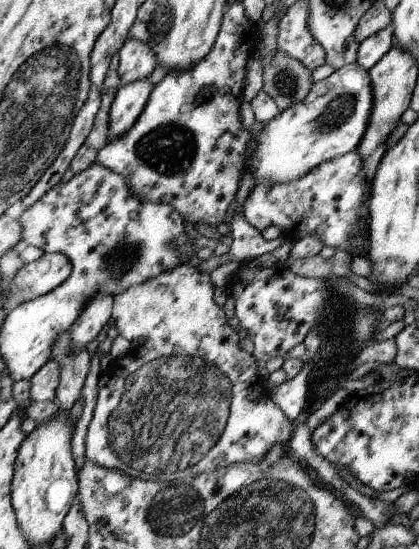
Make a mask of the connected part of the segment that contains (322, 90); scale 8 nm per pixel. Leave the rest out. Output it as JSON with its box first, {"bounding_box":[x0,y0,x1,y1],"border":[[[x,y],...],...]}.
{"bounding_box":[248,61,372,185],"border":[[[357,61],[336,69],[324,80],[312,82],[303,101],[292,103],[275,114],[257,133],[255,147],[248,159],[255,185],[261,182],[291,184],[319,164],[352,152],[361,143],[372,109],[372,81],[368,70]]]}

